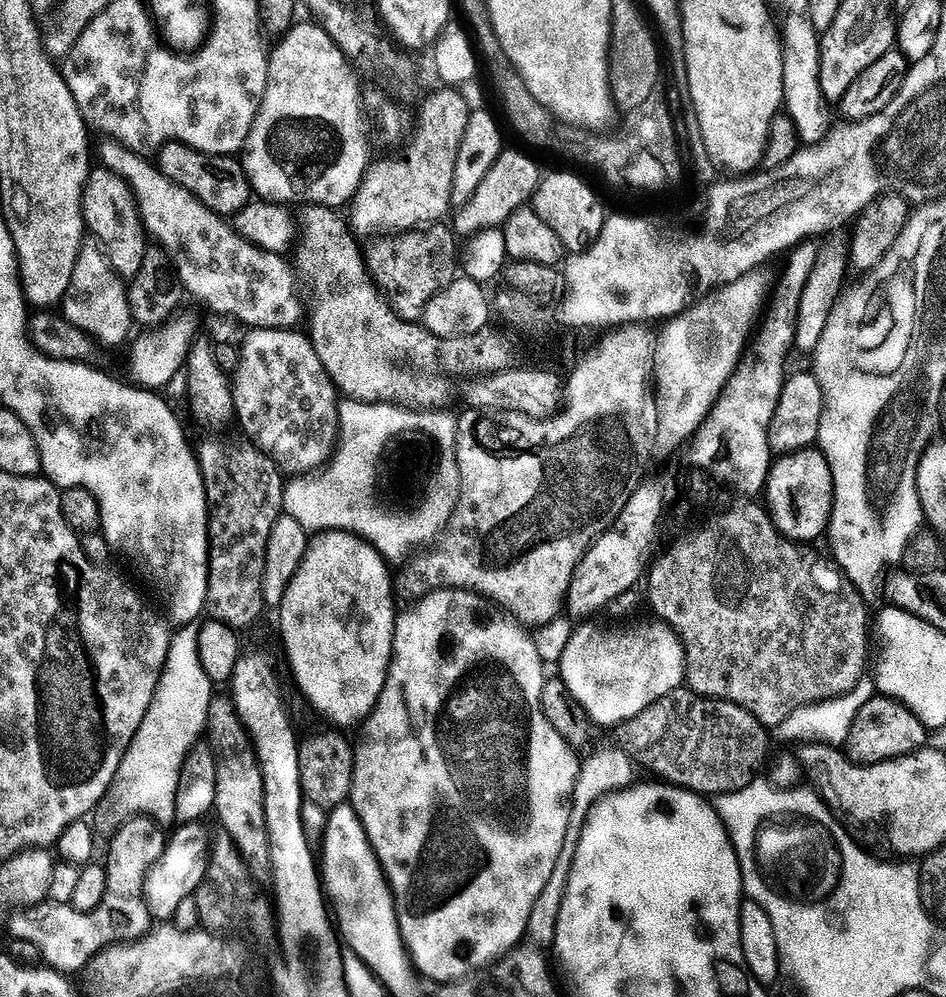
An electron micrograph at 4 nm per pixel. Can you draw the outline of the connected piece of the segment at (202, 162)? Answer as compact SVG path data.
M169 142L160 149L158 159L158 167L166 179L194 194L202 206L222 217L235 218L254 199L252 183L244 173L243 163L235 155L213 156L210 152L189 148L187 144Z

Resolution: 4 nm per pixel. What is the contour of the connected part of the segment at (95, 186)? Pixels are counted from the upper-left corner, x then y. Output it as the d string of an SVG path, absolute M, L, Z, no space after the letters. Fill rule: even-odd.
M100 166L98 170L89 171L88 180L84 183L84 223L87 231L97 236L95 239L106 249L112 262L112 268L122 278L133 278L138 274L140 261L143 258L146 247L146 229L144 221L140 219L140 207L136 202L124 202L124 188L122 182L112 186L112 172ZM110 194L118 200L118 212L112 212Z

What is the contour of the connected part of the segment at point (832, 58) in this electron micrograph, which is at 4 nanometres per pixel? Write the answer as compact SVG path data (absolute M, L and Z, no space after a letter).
M840 8L828 32L823 33L820 42L820 89L829 105L839 105L840 99L854 86L854 82L882 54L893 51L897 43L898 20L893 8Z

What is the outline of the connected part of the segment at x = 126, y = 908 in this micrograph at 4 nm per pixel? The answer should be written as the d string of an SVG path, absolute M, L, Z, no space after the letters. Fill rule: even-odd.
M107 856L104 867L107 886L99 906L93 911L76 916L76 909L71 905L43 902L21 909L10 922L13 936L38 949L47 967L56 969L60 966L61 974L65 968L72 969L74 974L81 973L90 958L122 944L122 936L126 936L126 944L133 943L151 931L152 917L145 900L145 884L136 884L136 876L116 876L116 880L112 880L112 859ZM112 888L120 888L120 896L116 896ZM108 900L116 900L116 904L108 904Z

